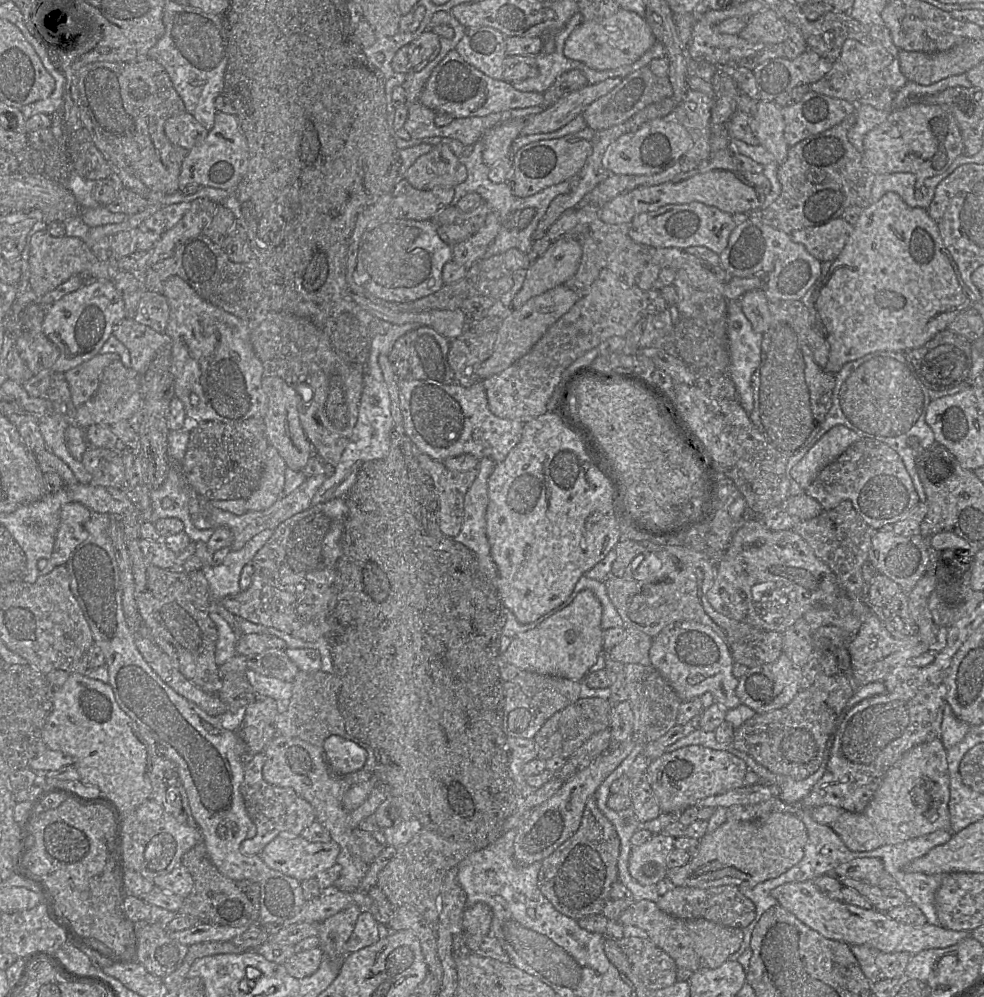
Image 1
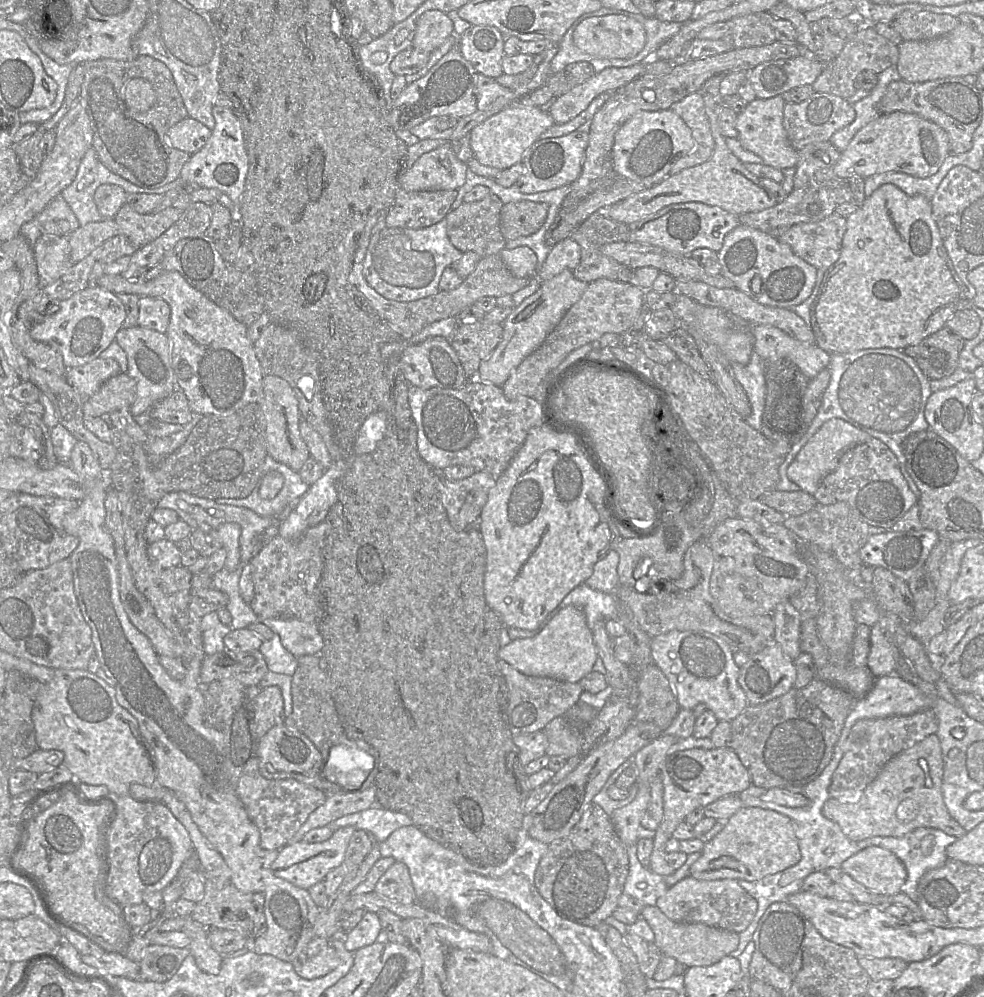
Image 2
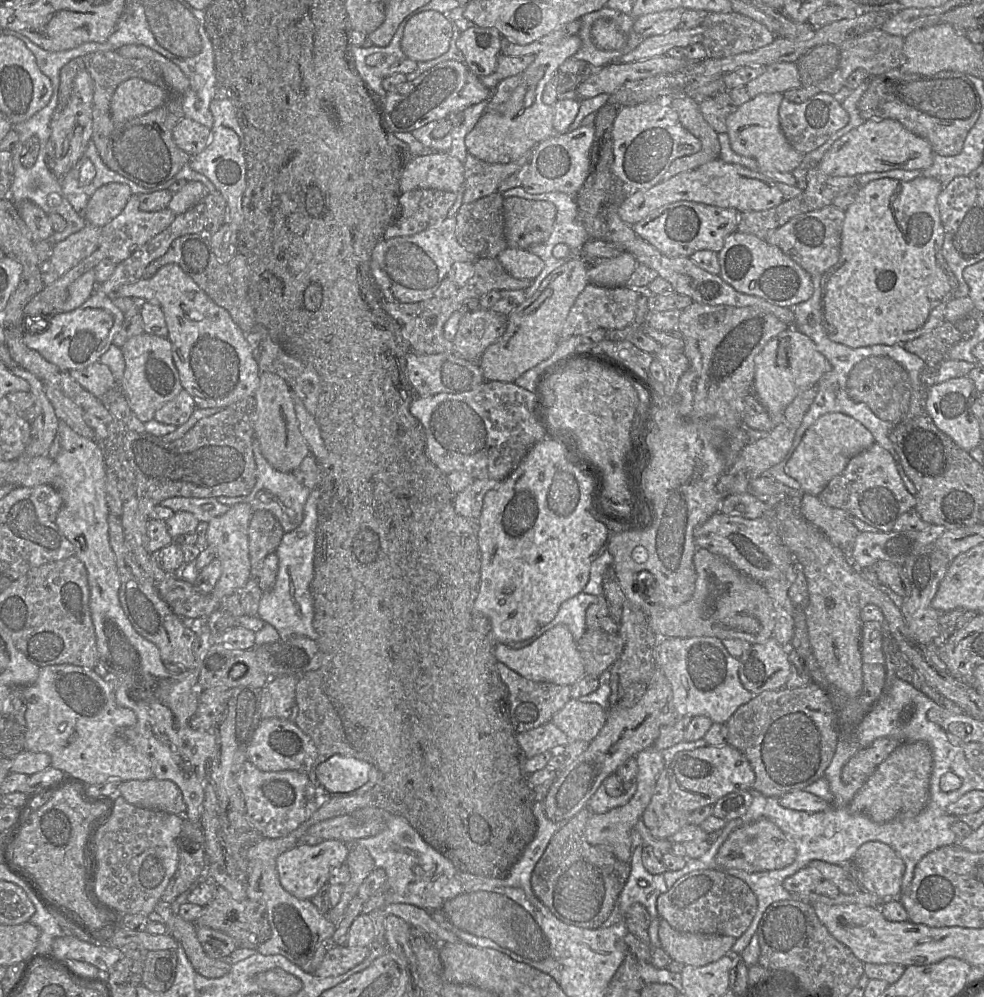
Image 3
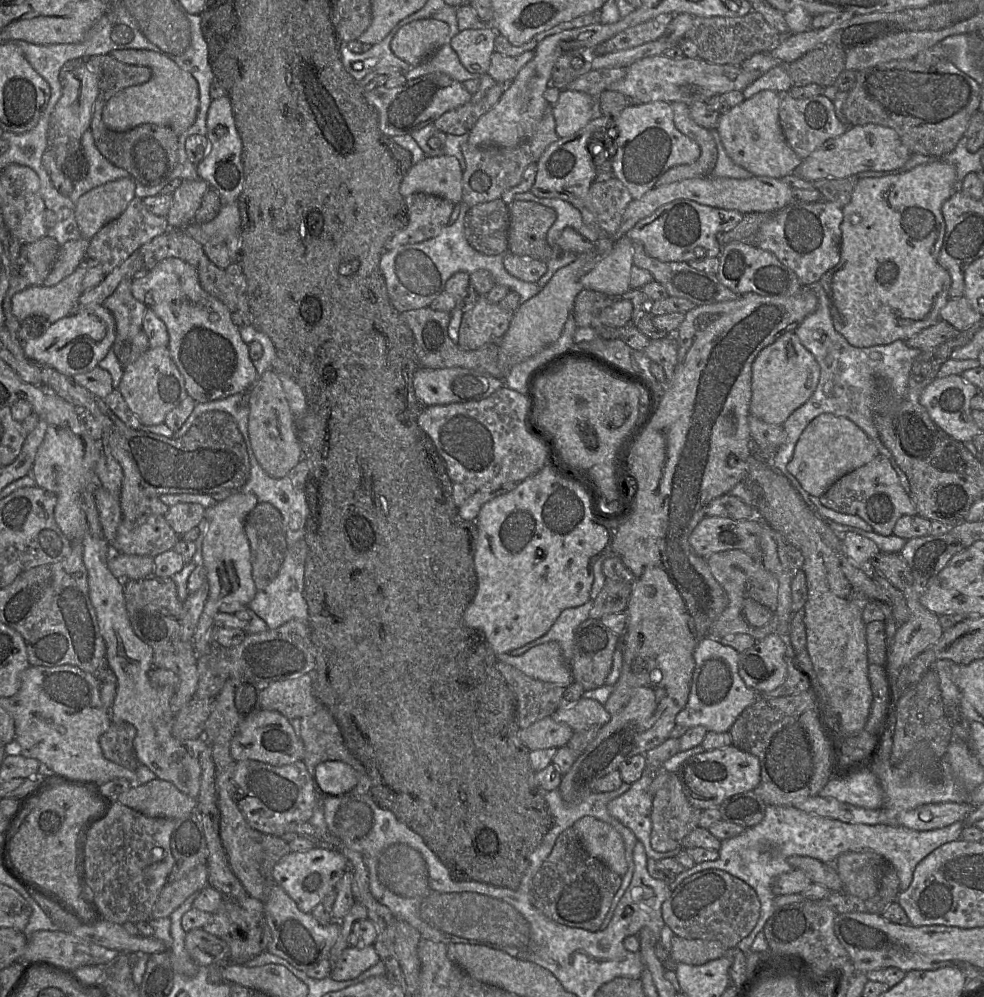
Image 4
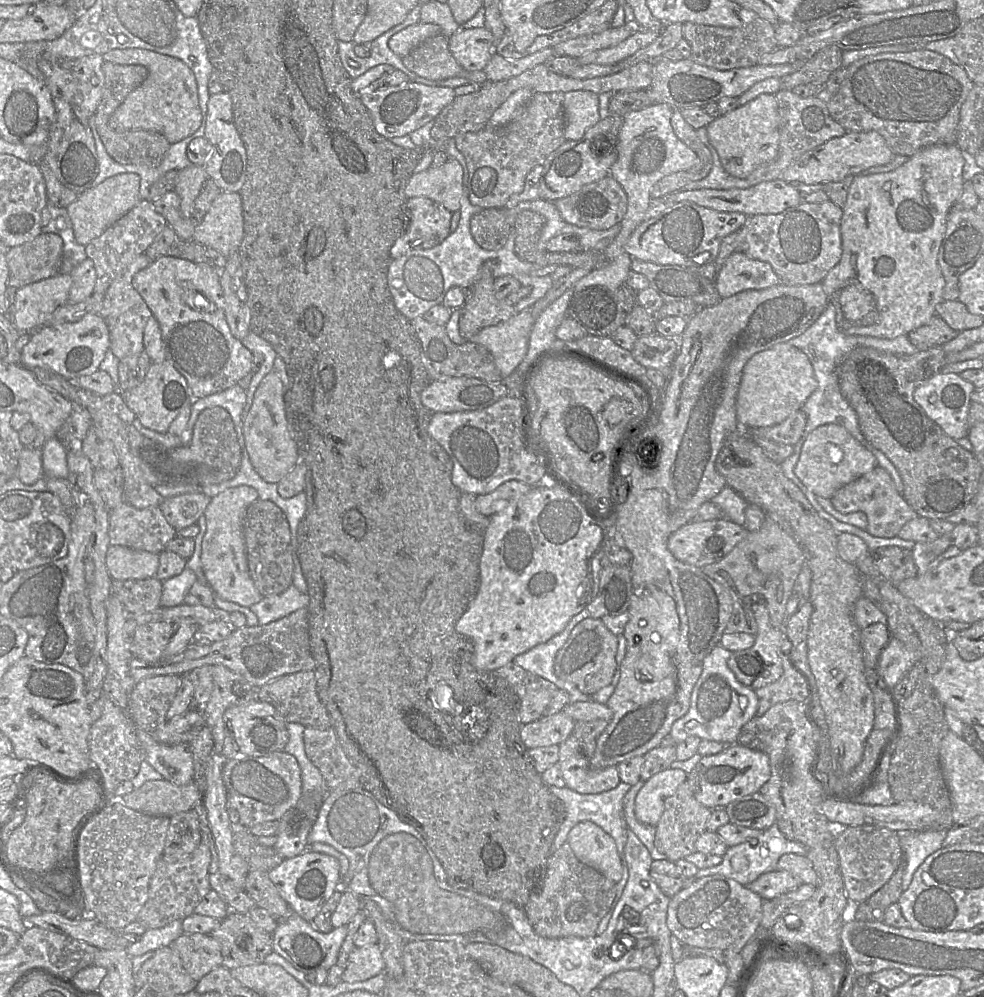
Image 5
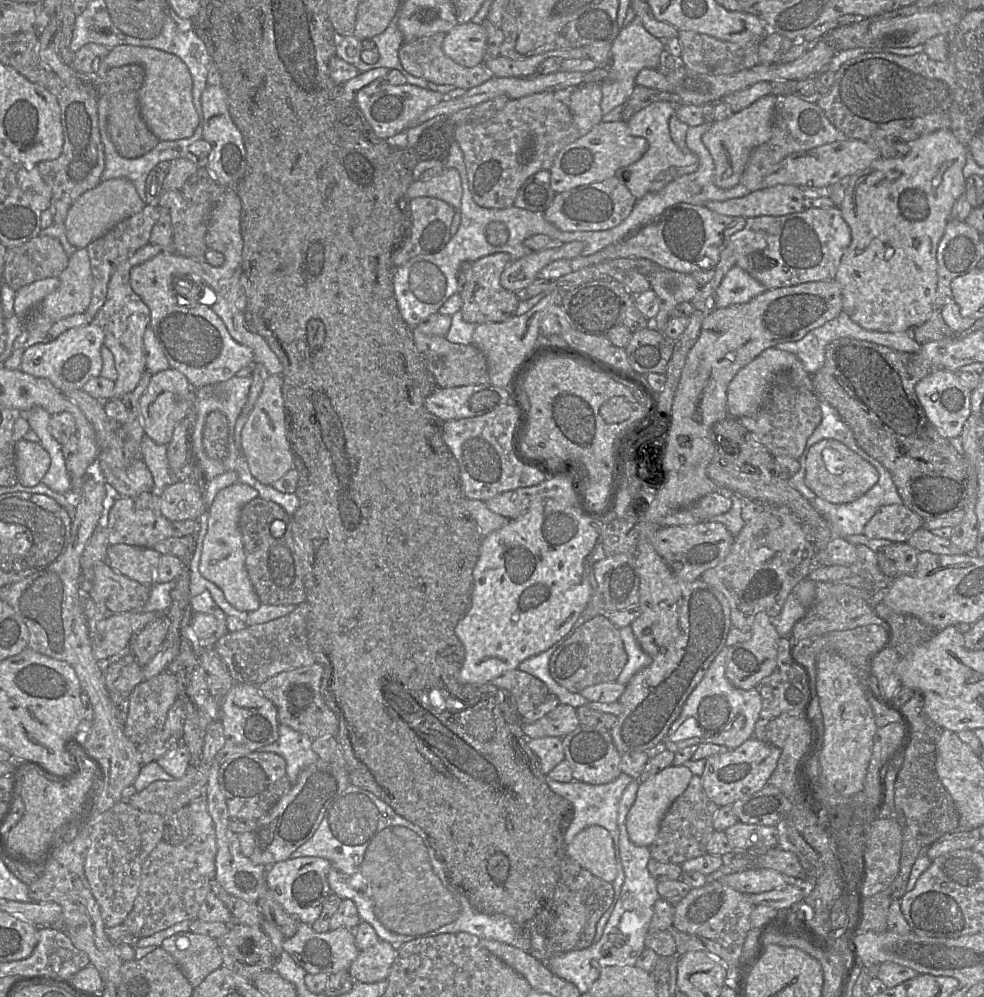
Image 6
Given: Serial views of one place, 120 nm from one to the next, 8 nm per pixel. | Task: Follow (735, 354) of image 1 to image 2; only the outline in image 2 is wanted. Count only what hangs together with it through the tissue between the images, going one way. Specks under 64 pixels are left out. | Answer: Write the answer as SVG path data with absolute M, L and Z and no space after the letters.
M754 350L747 364L730 364L732 373L742 385L751 406L751 413L745 420L754 429L761 431L766 396L766 365Z

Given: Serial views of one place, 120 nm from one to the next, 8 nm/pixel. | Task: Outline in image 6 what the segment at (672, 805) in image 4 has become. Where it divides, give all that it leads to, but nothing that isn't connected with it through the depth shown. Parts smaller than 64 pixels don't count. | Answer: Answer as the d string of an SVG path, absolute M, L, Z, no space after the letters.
M693 775L686 790L675 799L663 817L659 832L649 846L651 857L680 865L686 860L707 854L706 845L714 832L713 819L718 809L719 806L705 793L701 776Z

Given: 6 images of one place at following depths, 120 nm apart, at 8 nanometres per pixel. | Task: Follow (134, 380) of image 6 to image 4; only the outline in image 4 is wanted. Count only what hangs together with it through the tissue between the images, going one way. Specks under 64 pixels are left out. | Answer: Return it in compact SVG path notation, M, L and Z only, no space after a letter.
M124 279L103 302L115 319L116 340L127 340L137 335L142 330L143 318L148 309L132 295L131 284L132 279Z

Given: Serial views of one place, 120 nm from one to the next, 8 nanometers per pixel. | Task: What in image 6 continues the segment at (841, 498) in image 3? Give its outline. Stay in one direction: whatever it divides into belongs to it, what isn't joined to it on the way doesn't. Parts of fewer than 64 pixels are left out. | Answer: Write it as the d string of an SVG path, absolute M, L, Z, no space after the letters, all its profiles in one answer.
M903 503L881 507L864 528L870 539L887 539L907 542L913 533L922 527L924 520Z

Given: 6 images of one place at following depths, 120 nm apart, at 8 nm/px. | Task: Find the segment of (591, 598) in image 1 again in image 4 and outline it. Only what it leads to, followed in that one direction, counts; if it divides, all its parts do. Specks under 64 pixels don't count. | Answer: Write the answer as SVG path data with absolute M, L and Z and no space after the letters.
M555 641L535 646L520 656L505 653L496 655L496 658L539 681L557 684L564 688L574 681L562 649Z

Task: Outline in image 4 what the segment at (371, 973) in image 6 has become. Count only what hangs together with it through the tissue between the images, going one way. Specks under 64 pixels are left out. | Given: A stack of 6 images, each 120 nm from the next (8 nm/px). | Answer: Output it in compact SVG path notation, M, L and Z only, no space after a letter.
M374 946L364 948L347 947L340 955L329 977L342 981L358 977L380 961Z

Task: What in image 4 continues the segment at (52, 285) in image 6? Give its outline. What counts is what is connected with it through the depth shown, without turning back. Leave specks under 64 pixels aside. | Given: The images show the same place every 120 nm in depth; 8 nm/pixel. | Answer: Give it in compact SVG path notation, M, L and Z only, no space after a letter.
M86 262L54 286L31 286L12 298L12 313L20 323L30 316L37 316L29 324L49 326L75 312L83 293L82 282L87 272Z

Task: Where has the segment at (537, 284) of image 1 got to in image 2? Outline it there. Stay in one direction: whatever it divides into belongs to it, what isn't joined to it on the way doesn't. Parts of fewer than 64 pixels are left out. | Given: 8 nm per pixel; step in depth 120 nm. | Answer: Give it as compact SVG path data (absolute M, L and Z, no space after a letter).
M566 238L550 249L550 252L539 267L537 262L537 277L541 282L560 274L565 269L573 271L580 262L581 248L571 238Z

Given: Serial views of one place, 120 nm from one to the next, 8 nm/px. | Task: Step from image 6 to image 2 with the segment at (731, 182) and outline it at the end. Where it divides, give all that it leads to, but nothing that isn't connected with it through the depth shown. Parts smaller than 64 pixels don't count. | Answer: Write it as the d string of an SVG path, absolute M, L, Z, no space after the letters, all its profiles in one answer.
M781 95L769 99L756 98L737 115L735 123L742 147L762 158L763 164L781 171L795 167L798 162L798 151L792 147L783 126L784 106L785 100Z

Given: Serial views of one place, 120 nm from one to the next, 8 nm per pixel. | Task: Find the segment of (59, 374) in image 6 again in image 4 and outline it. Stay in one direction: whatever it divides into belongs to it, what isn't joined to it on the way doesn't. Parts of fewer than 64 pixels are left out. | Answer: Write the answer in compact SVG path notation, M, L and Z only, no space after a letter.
M101 304L78 306L74 313L36 330L39 329L42 329L40 335L23 343L25 356L40 366L50 366L68 376L94 369L116 340L115 319Z

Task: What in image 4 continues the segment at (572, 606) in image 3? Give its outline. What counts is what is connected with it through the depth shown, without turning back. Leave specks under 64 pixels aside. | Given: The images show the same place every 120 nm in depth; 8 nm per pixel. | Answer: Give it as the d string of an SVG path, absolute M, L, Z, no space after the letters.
M590 599L581 606L564 609L546 634L527 645L512 650L508 654L520 656L535 646L555 641L559 643L565 661L570 661L573 655L575 631L581 623L589 618L589 611L593 606L593 601Z

